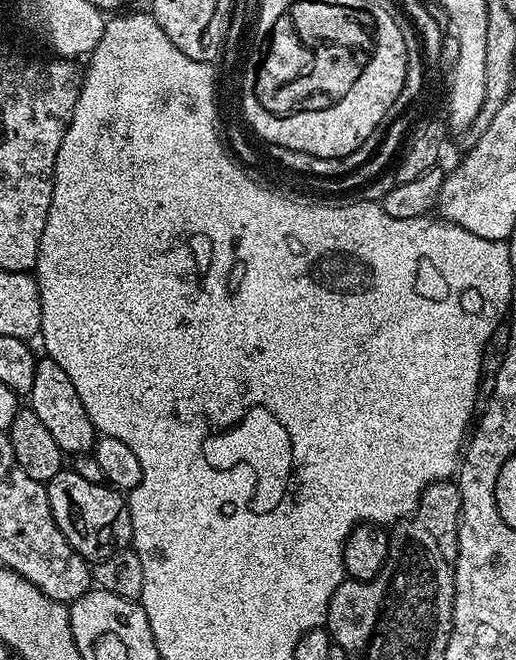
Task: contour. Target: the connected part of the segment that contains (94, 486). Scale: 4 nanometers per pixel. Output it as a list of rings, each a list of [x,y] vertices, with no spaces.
[[[61,470],[53,480],[47,481],[48,501],[58,530],[70,542],[72,551],[89,562],[110,558],[118,550],[132,543],[132,523],[128,501],[117,489],[107,483],[86,482],[77,472]]]

